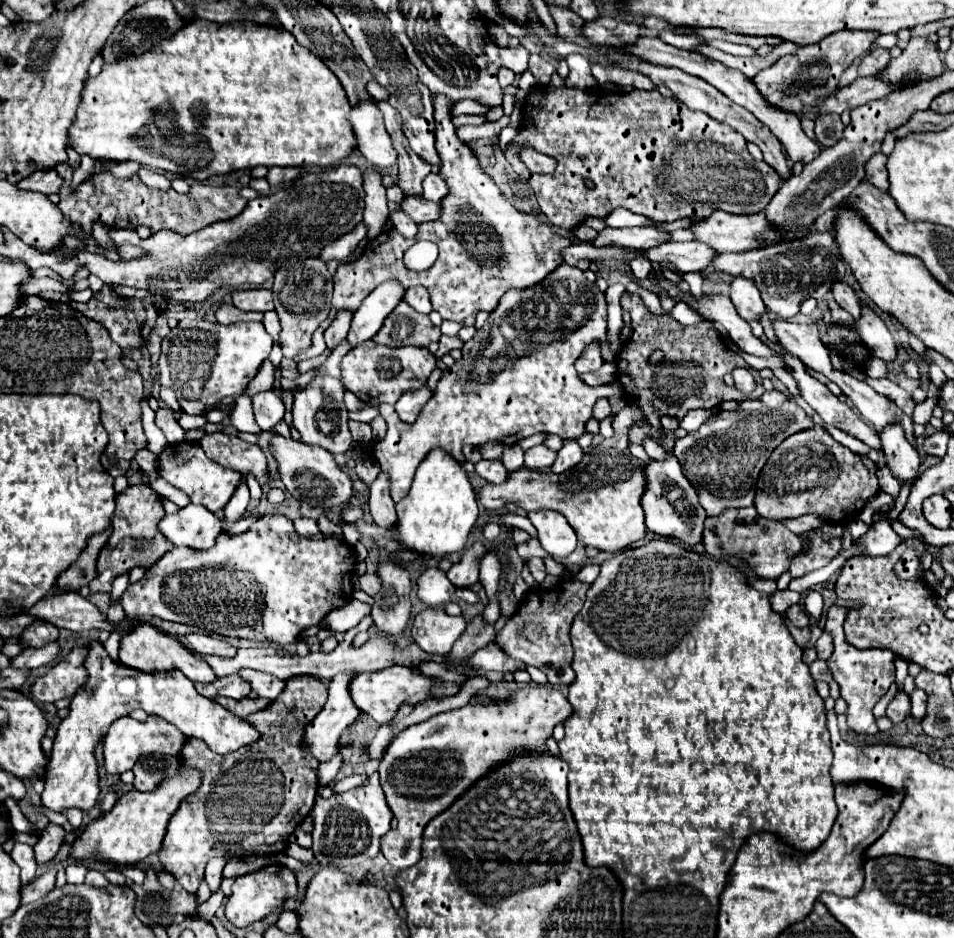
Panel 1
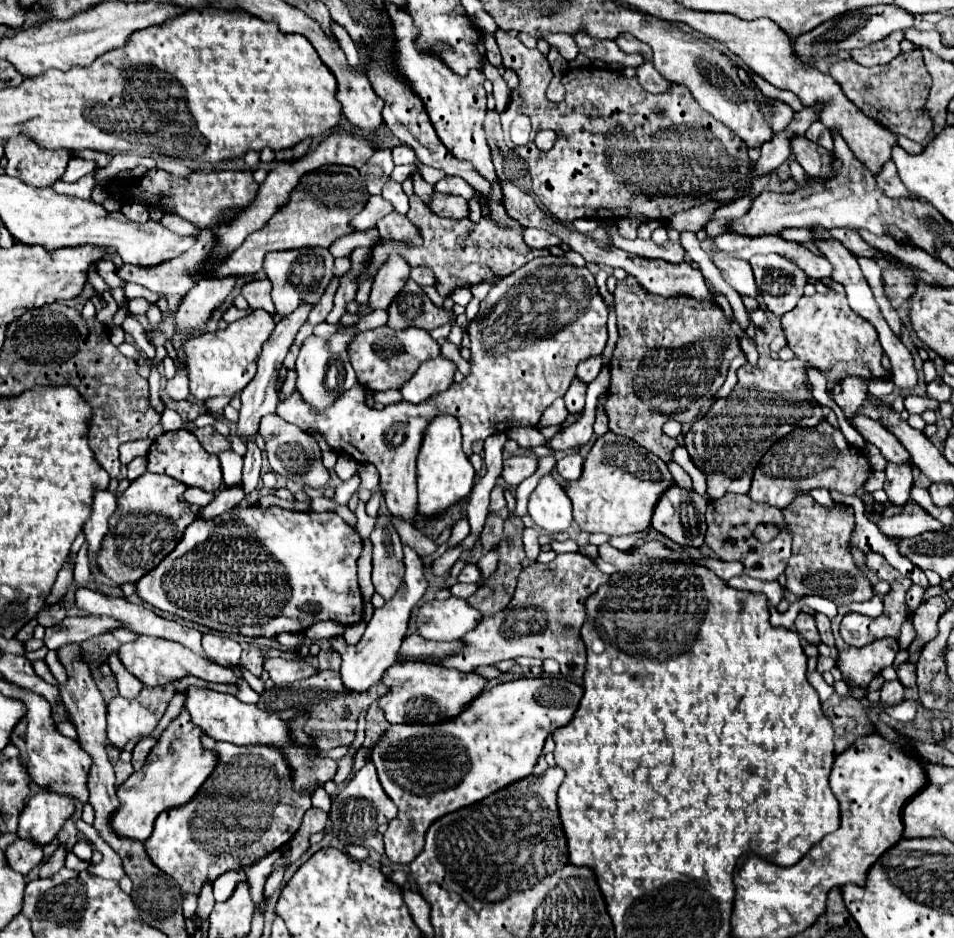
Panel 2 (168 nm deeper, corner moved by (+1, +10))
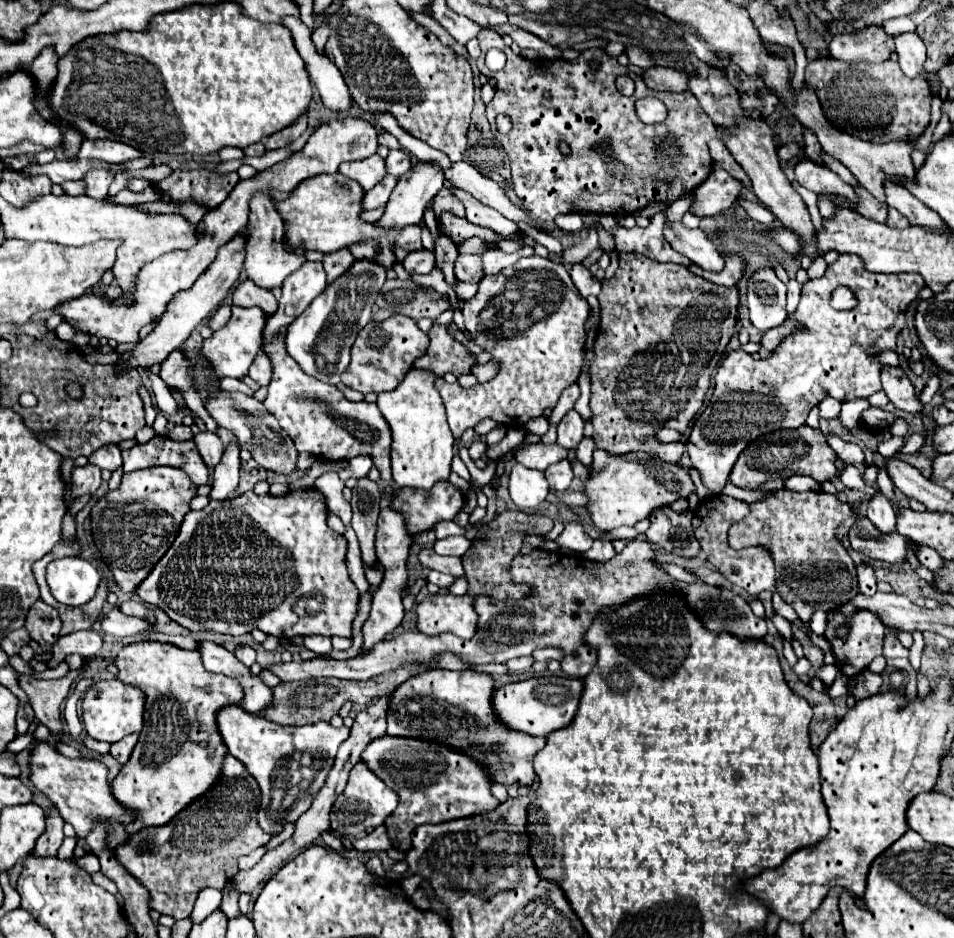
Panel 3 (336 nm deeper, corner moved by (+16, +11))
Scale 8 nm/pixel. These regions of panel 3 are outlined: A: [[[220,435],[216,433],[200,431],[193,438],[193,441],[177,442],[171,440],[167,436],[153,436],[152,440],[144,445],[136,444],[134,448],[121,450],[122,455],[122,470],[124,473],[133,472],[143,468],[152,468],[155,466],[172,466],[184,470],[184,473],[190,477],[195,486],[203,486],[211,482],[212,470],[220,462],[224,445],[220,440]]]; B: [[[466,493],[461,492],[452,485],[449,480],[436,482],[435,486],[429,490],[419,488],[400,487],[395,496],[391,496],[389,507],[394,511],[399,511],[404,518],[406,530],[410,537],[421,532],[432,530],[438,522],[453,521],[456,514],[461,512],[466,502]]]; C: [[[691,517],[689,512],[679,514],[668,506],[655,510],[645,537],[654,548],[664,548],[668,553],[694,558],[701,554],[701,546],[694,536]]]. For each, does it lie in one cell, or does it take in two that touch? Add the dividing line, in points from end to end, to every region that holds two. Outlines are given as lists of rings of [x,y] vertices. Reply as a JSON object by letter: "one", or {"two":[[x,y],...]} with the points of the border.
{"A":{"two":[[193,441],[200,457],[211,470]]},"B":"one","C":"one"}

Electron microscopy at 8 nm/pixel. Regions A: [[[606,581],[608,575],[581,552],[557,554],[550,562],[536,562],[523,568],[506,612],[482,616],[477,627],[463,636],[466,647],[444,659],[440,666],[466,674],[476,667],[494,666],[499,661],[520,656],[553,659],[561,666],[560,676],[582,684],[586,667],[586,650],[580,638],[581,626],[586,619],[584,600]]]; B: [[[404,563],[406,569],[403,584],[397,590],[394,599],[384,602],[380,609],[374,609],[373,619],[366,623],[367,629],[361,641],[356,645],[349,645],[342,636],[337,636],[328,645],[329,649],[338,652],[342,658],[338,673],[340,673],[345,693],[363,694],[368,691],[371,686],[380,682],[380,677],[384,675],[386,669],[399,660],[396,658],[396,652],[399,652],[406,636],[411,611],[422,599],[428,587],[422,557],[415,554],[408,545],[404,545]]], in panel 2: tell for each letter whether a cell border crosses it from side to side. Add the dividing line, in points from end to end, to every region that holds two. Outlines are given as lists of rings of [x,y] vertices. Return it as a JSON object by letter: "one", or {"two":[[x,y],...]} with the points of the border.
{"A":"one","B":"one"}

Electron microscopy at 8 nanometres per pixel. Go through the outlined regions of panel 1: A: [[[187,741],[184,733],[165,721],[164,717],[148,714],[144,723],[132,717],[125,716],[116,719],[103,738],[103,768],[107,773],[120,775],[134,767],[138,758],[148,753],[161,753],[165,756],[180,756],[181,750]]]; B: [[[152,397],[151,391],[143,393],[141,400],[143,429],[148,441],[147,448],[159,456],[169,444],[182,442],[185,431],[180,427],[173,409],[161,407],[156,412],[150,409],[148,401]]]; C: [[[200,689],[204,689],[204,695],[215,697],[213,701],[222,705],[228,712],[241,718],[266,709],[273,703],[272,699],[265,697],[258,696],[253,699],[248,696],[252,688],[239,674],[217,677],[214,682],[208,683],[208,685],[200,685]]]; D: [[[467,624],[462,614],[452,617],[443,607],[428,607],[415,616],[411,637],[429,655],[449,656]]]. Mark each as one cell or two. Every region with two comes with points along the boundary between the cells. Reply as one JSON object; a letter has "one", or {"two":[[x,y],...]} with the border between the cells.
{"A":"one","B":{"two":[[155,412],[154,422],[169,443]]},"C":{"two":[[247,696],[238,699],[222,695],[215,697]]},"D":"one"}

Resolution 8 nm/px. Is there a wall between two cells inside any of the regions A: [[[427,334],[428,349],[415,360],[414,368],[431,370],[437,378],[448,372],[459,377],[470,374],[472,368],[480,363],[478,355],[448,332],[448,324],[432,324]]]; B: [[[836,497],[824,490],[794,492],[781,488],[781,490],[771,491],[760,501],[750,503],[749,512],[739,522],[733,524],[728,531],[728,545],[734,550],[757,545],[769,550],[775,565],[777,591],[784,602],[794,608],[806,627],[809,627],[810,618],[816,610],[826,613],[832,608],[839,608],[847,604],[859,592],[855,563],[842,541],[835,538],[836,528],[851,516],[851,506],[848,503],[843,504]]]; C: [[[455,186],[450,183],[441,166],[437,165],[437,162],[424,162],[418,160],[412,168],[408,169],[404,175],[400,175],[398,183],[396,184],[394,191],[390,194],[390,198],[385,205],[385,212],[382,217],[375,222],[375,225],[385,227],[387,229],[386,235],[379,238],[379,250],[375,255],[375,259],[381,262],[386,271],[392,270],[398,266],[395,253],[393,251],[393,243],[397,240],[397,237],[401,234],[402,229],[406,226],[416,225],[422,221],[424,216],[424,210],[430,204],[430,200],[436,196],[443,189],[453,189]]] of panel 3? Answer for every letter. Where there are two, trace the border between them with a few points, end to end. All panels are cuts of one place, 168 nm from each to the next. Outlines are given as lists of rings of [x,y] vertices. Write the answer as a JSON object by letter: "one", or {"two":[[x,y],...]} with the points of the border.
{"A":"one","B":"one","C":"one"}

